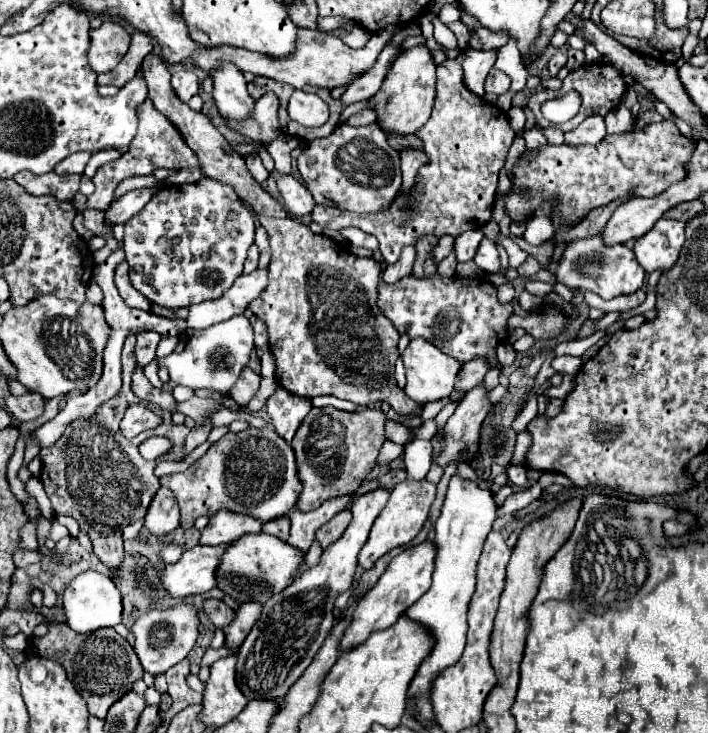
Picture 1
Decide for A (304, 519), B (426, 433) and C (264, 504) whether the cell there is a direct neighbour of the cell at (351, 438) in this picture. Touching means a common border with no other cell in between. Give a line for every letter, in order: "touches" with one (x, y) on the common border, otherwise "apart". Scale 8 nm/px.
A: touches (322, 503)
B: apart
C: touches (296, 472)

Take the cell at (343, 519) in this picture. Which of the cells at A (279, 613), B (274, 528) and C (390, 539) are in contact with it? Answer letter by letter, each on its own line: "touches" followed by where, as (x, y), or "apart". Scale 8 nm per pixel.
A: touches (343, 532)
B: apart
C: apart

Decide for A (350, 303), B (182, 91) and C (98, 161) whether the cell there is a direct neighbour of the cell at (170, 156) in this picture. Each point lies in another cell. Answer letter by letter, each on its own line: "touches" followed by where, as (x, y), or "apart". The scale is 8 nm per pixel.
A: touches (177, 130)
B: apart
C: touches (105, 164)

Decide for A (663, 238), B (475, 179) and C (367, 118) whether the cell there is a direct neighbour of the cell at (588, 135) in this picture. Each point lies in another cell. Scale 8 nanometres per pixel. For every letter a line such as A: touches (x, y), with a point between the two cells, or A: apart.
A: apart
B: apart
C: apart

